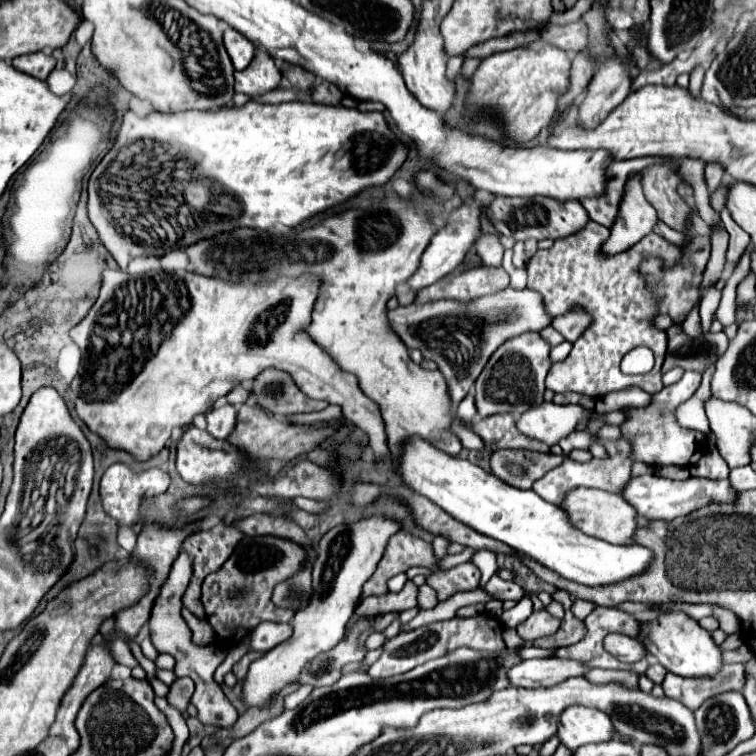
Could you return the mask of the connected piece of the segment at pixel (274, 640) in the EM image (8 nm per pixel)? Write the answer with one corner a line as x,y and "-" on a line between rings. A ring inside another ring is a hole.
267,621
267,623
261,623
249,635
249,647
253,651
265,653
265,651
273,649
275,645
283,643
285,639
289,639
291,633
293,633
293,629
291,629
289,623
271,623
271,621

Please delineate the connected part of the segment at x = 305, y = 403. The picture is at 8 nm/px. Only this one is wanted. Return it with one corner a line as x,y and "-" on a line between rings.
265,369
257,379
253,379
251,393
257,397
257,403
265,403
265,411
271,415
291,415
291,413
309,413
309,411
321,411
327,407
325,401
313,401
309,399
293,381
293,377
281,369

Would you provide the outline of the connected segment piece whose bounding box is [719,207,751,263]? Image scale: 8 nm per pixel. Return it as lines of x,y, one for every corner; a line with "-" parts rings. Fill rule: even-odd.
723,207
723,211
719,213
719,217
721,217
725,229
727,229
729,235
731,235
731,239
729,239
729,249
727,249
727,261
735,263
735,261
739,261
739,257
743,255
743,251
747,249
747,245
749,245
751,239
749,239
749,235
733,221
733,217
729,215
729,209
727,209
727,207

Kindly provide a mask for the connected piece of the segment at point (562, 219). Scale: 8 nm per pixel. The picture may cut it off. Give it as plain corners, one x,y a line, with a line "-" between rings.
543,195
537,197
493,197
493,201
487,207
487,219
495,227
499,235
513,237
515,241
525,239
559,239
569,237
583,229
589,221
589,215
585,215
585,207
579,201
557,201
547,199

